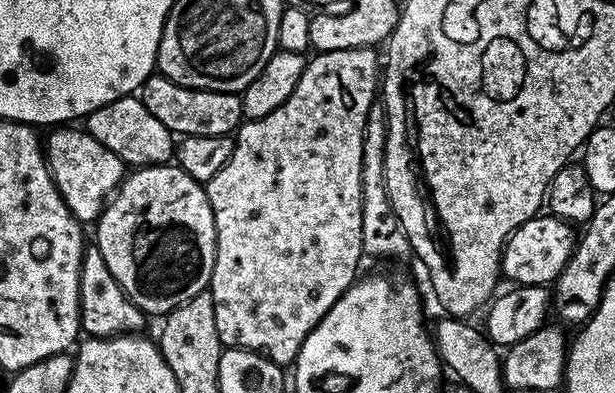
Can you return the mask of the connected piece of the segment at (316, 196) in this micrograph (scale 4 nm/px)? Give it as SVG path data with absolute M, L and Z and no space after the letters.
M370 46L334 50L324 54L316 53L315 59L312 57L308 61L305 72L301 72L301 80L297 80L293 96L289 96L289 100L285 100L281 108L269 112L269 116L244 121L234 131L235 147L233 156L229 156L229 164L225 164L225 168L221 168L221 172L217 172L213 180L205 183L215 221L215 263L209 289L213 296L213 312L217 316L217 336L224 347L255 350L281 367L290 367L312 328L327 315L329 308L333 308L333 304L337 304L341 295L357 280L360 273L359 261L364 261L365 258L361 236L362 138L365 136L366 118L369 116L371 105L377 100L377 83L381 78L381 58L375 53Z

